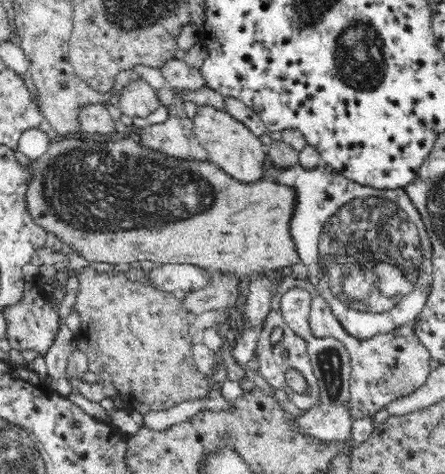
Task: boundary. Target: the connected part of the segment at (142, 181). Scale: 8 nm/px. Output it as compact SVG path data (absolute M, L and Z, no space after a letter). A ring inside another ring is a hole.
M74 135L74 138L52 143L48 150L30 167L33 168L33 173L29 178L29 187L25 196L32 218L36 221L36 224L71 245L78 255L90 262L108 262L108 264L114 265L126 262L126 264L136 265L141 260L152 260L155 264L161 265L195 264L213 273L228 272L236 273L239 276L255 276L269 270L279 270L286 268L286 266L298 265L301 262L290 230L290 221L297 203L297 192L293 189L293 186L274 182L268 178L262 178L253 183L243 183L232 178L220 167L209 161L182 160L148 149L139 143L136 136L121 140L114 139L114 142L110 141L105 144L92 140L82 141L82 137L78 136L78 139L76 139L76 135Z

